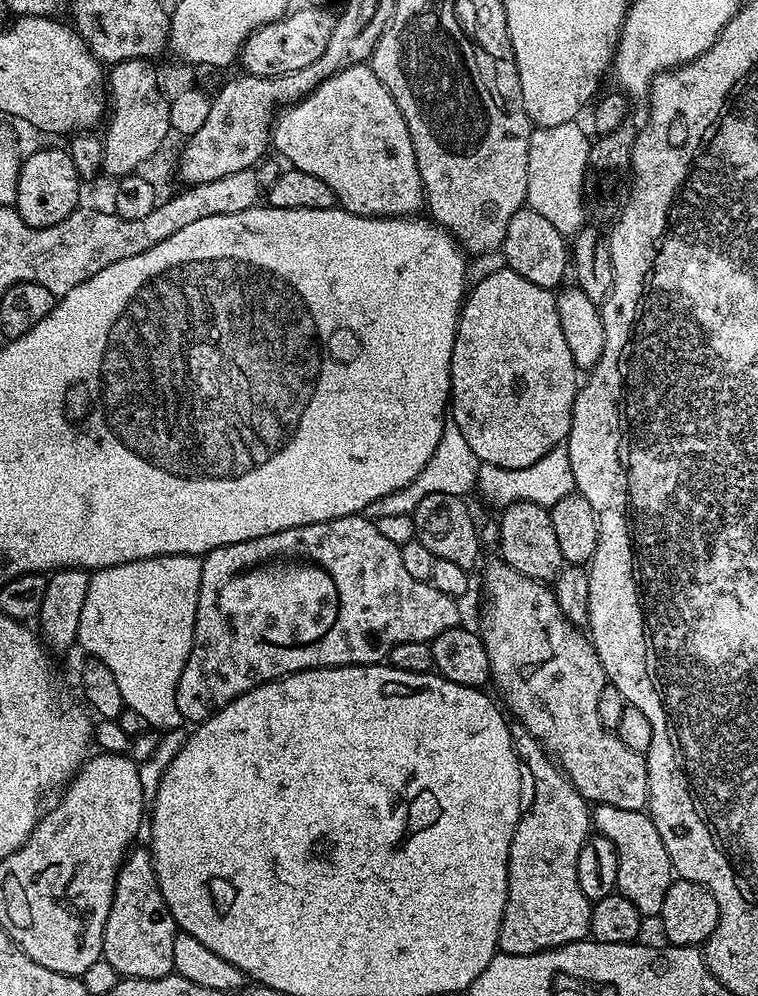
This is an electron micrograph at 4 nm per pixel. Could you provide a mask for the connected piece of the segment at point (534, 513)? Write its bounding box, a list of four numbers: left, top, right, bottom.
[498,501,565,582]

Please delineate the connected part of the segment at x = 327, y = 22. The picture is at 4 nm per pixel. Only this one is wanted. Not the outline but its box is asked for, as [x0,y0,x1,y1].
[238,7,333,76]

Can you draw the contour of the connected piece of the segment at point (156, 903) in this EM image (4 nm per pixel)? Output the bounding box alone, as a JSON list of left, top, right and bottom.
[102,847,178,980]

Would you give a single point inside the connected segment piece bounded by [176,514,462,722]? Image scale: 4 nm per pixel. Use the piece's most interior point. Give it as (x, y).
(328, 595)

